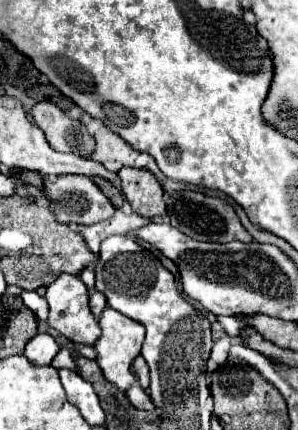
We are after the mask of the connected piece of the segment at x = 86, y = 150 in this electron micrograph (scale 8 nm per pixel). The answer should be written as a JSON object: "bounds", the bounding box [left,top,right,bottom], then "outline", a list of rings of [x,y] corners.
{"bounds":[32,102,96,158],"outline":[[[38,102],[32,108],[34,122],[46,134],[48,144],[58,152],[72,152],[80,158],[90,158],[96,142],[80,120],[72,120],[64,110],[52,102]]]}

